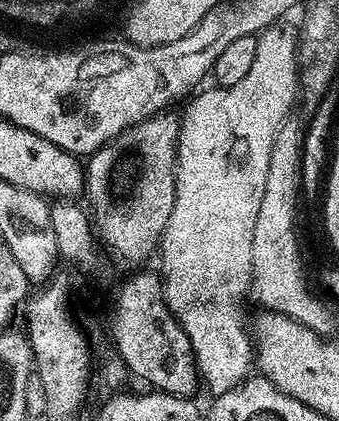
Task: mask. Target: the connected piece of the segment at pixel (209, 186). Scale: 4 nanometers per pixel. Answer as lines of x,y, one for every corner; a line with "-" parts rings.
280,27
266,28
256,36
254,62
240,82
234,82
234,86
229,88
211,86
205,92
197,91
187,101
189,104
184,108
184,116
179,117
180,136
176,140
175,166
176,209
170,214
168,227
160,237
158,260
160,256
164,263
164,303
188,335
199,379
208,383
213,397
239,386
248,379
254,368
250,361
254,337
249,325
240,321
240,296
249,295
250,292
248,255
250,242
254,238
256,205
262,198
262,190
266,190
264,171
270,170
270,150
278,130
293,115
298,100
298,32
295,27

